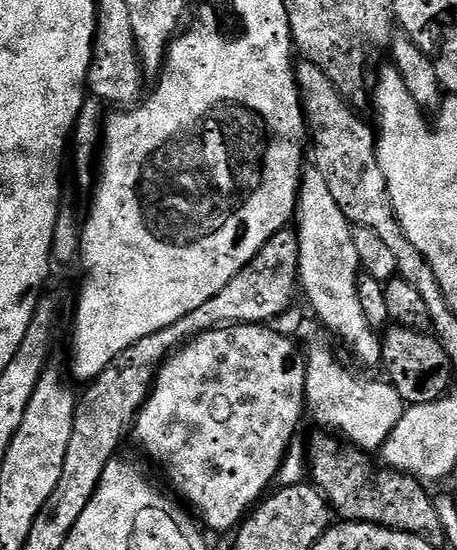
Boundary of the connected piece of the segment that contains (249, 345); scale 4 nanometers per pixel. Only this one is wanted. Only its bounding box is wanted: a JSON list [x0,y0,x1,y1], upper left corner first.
[131,324,307,534]

